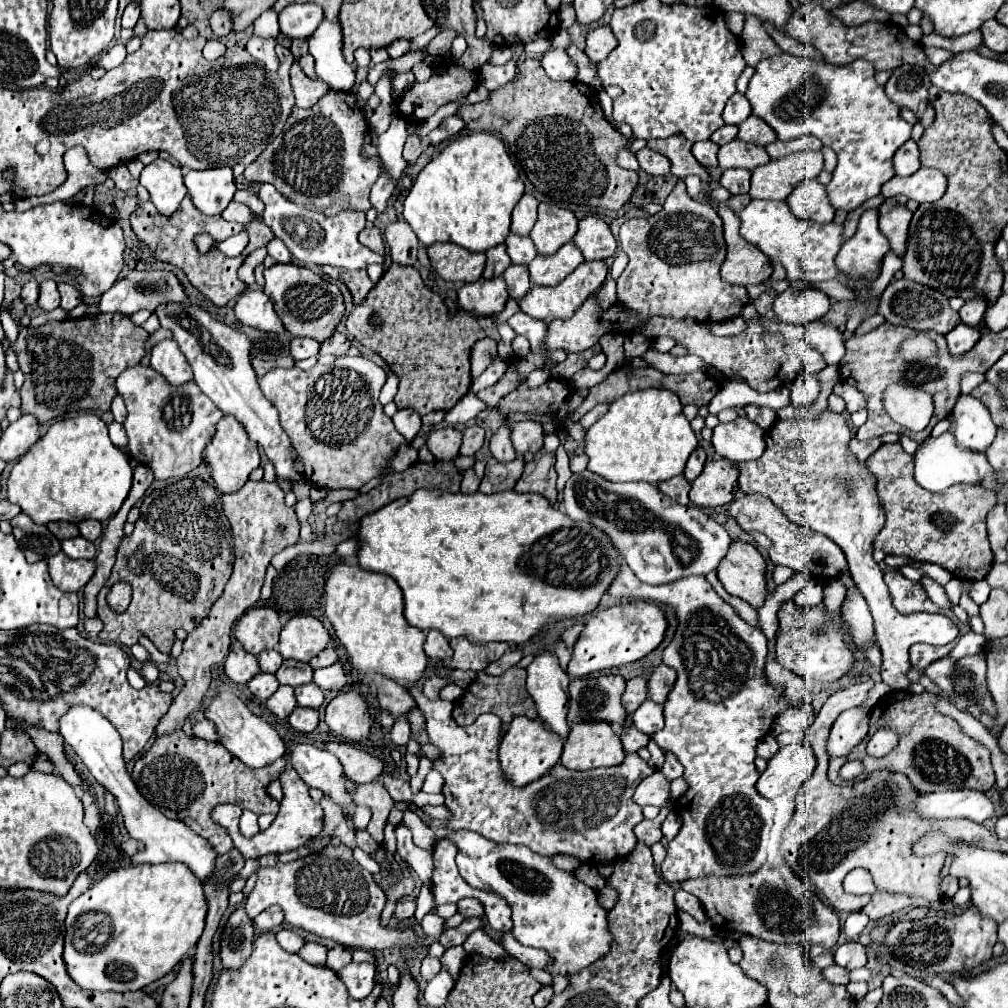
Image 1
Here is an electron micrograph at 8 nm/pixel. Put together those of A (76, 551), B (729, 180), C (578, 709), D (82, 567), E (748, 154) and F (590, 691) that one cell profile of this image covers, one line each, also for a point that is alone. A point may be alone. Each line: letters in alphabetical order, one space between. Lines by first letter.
A
B
C F
D
E

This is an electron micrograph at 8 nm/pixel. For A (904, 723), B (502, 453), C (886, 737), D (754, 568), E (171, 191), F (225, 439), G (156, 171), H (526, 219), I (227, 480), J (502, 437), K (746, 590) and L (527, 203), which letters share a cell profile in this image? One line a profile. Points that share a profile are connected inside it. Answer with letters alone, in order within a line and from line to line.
A
B J
C
D K
E G
F I
H L

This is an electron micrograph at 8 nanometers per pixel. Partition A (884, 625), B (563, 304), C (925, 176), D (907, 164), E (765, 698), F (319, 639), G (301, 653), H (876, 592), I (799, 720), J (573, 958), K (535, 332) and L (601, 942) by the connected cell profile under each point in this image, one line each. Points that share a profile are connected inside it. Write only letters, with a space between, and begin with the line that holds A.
A H
B
C
D
E
F G
I
J L
K

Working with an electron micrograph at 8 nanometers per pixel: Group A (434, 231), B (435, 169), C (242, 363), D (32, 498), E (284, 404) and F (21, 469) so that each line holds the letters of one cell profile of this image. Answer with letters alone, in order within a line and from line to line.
A B
C
D F
E

